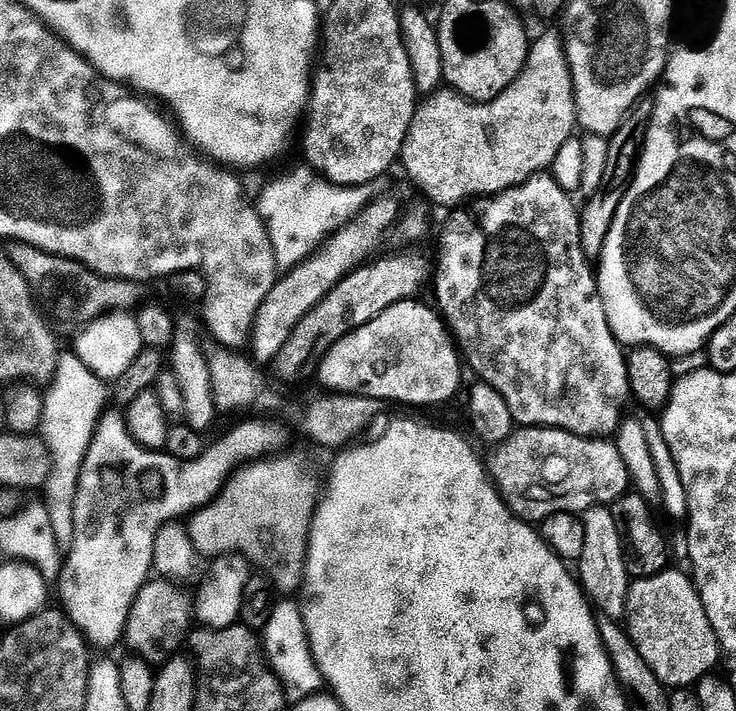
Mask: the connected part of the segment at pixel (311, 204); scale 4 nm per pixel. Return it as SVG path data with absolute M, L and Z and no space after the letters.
M305 167L286 174L264 190L258 211L264 221L275 254L277 267L284 272L293 270L334 232L351 223L368 204L367 189L344 188L319 178Z

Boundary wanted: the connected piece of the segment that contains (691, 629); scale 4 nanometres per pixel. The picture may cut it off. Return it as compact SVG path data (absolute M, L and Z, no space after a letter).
M665 570L656 576L641 576L631 581L628 591L626 627L628 636L646 658L646 666L669 689L695 685L696 644L717 643L714 626L702 606L700 592L689 573Z

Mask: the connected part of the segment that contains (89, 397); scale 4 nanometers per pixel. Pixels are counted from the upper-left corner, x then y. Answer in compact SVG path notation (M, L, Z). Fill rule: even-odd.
M74 354L64 356L56 366L56 372L54 374L54 382L46 396L43 399L43 418L41 420L41 433L45 439L46 444L50 451L50 462L52 467L49 469L48 478L44 487L44 493L46 493L46 500L44 500L44 507L47 512L47 520L51 529L51 539L54 542L56 548L52 546L46 547L43 552L41 549L40 554L50 560L59 561L62 557L66 556L74 544L74 530L76 529L75 521L75 496L79 489L78 482L82 480L82 471L85 465L86 454L82 451L82 426L84 430L88 428L96 428L97 423L101 417L101 413L92 408L93 404L98 404L101 407L105 407L108 398L106 397L107 385L105 381L94 374L87 366L80 361Z

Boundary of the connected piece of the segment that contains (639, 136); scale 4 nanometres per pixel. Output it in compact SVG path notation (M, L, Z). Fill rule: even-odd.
M648 96L640 100L635 108L625 116L614 135L609 137L606 172L603 174L601 191L599 194L593 195L589 199L592 201L585 208L583 205L580 212L580 237L584 243L584 252L589 258L599 257L600 250L604 247L604 239L608 236L614 214L624 197L624 189L631 183L635 166L643 151L645 135L653 116L654 104L655 101Z

